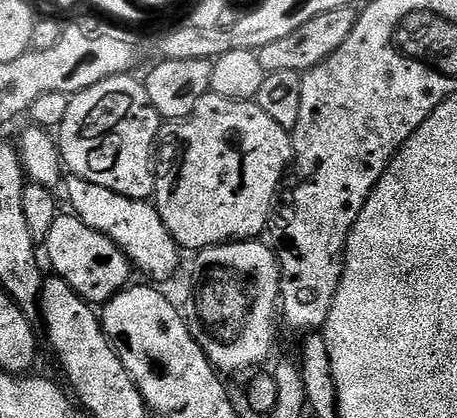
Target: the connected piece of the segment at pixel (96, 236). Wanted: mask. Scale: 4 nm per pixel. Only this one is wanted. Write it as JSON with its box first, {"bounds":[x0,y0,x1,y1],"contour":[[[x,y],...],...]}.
{"bounds":[45,212,133,304],"contour":[[[70,212],[60,213],[59,218],[53,220],[45,249],[47,258],[55,269],[52,271],[89,303],[102,304],[109,301],[114,294],[127,289],[132,281],[133,267],[125,251]]]}

